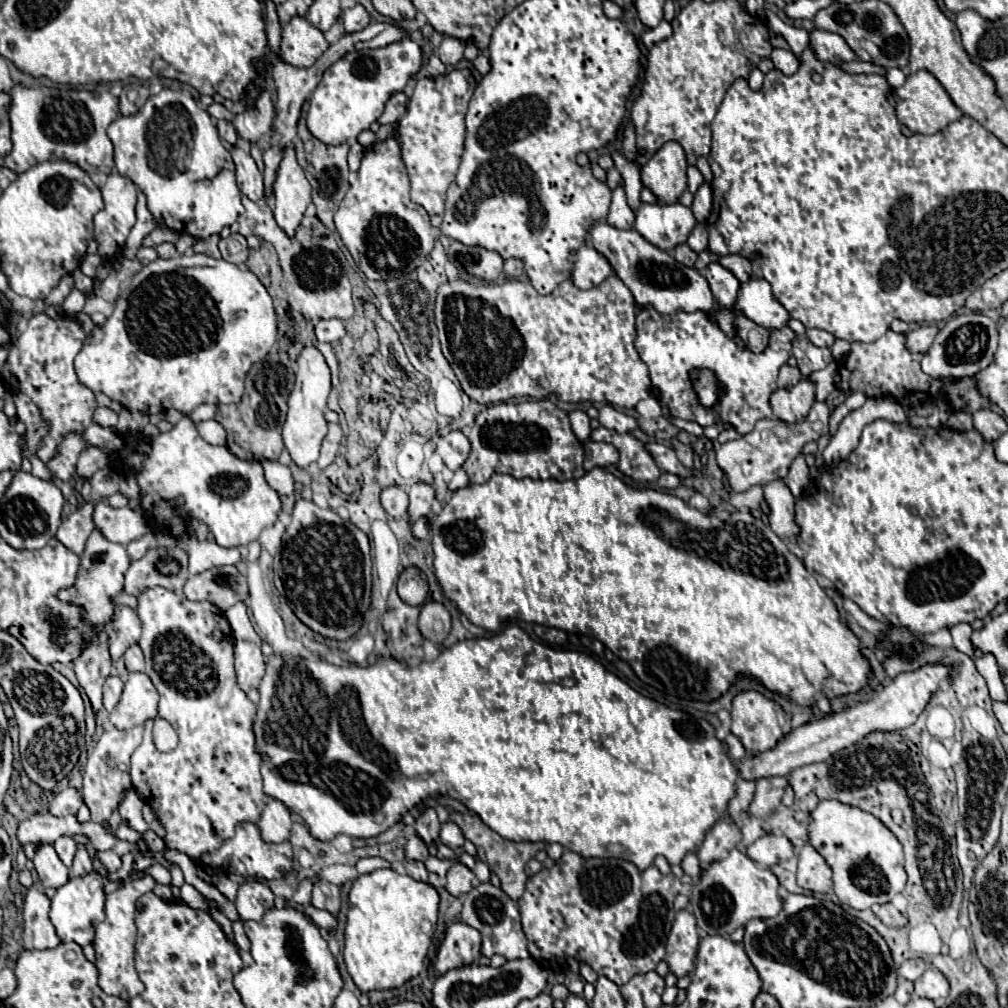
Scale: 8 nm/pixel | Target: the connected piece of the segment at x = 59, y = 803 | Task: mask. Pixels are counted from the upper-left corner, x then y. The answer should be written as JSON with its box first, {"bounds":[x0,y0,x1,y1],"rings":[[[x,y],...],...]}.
{"bounds":[50,789,82,817],"rings":[[[64,789],[60,793],[54,795],[52,803],[50,803],[50,813],[56,815],[56,817],[62,817],[62,815],[68,815],[68,813],[76,813],[82,805],[82,799],[80,799],[80,793],[76,789]]]}

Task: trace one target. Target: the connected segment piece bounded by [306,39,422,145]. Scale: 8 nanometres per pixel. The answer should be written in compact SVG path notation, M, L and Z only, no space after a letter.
M412 39L392 43L384 49L364 49L346 53L332 67L326 69L322 81L312 95L306 115L308 131L326 145L340 145L348 139L356 139L368 129L384 111L384 103L392 93L404 91L410 77L422 67L420 45Z

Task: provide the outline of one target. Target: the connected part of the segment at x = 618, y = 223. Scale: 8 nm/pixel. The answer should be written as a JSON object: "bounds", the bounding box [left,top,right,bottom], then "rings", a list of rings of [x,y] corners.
{"bounds":[606,185,634,229],"rings":[[[618,185],[614,189],[612,205],[610,205],[610,213],[608,213],[606,221],[618,229],[632,229],[634,227],[634,211],[626,203],[626,193],[624,193],[622,185]]]}

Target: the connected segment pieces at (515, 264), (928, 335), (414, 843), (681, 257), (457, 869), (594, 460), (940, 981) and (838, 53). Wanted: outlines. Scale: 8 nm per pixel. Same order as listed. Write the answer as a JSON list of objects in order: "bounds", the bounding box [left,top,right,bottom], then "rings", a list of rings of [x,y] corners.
[{"bounds":[504,259,524,277],"rings":[[[506,259],[504,261],[504,275],[506,277],[520,277],[524,273],[524,263],[520,259]]]},{"bounds":[906,325,938,353],"rings":[[[928,325],[928,327],[918,327],[918,329],[912,329],[910,333],[906,333],[906,347],[914,353],[926,353],[930,343],[934,341],[938,333],[938,327],[936,325]]]},{"bounds":[404,835,428,861],"rings":[[[412,835],[404,847],[406,851],[406,859],[414,859],[414,861],[426,861],[428,859],[428,847],[422,843],[422,839],[418,839],[418,835]]]},{"bounds":[674,245,698,267],"rings":[[[678,245],[674,249],[674,259],[680,261],[680,263],[684,263],[686,267],[692,267],[694,265],[694,259],[698,259],[698,253],[692,251],[688,245]]]},{"bounds":[446,863,474,895],"rings":[[[454,863],[448,871],[448,883],[446,883],[446,889],[448,893],[452,895],[462,895],[462,893],[468,893],[472,889],[472,879],[474,879],[474,873],[462,865],[462,863]]]},{"bounds":[584,441,618,469],"rings":[[[590,441],[586,445],[586,451],[588,451],[588,459],[584,463],[586,469],[592,469],[592,467],[608,467],[608,465],[616,465],[618,463],[618,449],[616,447],[610,447],[610,443]]]},{"bounds":[914,967,948,999],"rings":[[[928,967],[920,979],[914,981],[914,993],[918,997],[926,997],[926,999],[942,999],[948,995],[948,981],[946,977],[934,969],[934,967]]]},{"bounds":[808,29,856,65],"rings":[[[812,29],[808,45],[814,51],[816,59],[826,61],[826,63],[834,63],[836,65],[836,63],[844,63],[844,61],[854,61],[856,59],[856,55],[848,47],[848,43],[840,35],[834,35],[830,31]]]}]

